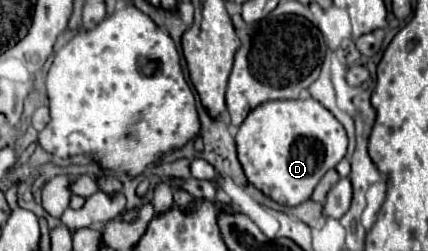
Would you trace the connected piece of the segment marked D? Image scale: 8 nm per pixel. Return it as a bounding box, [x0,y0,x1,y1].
[235,98,347,206]

